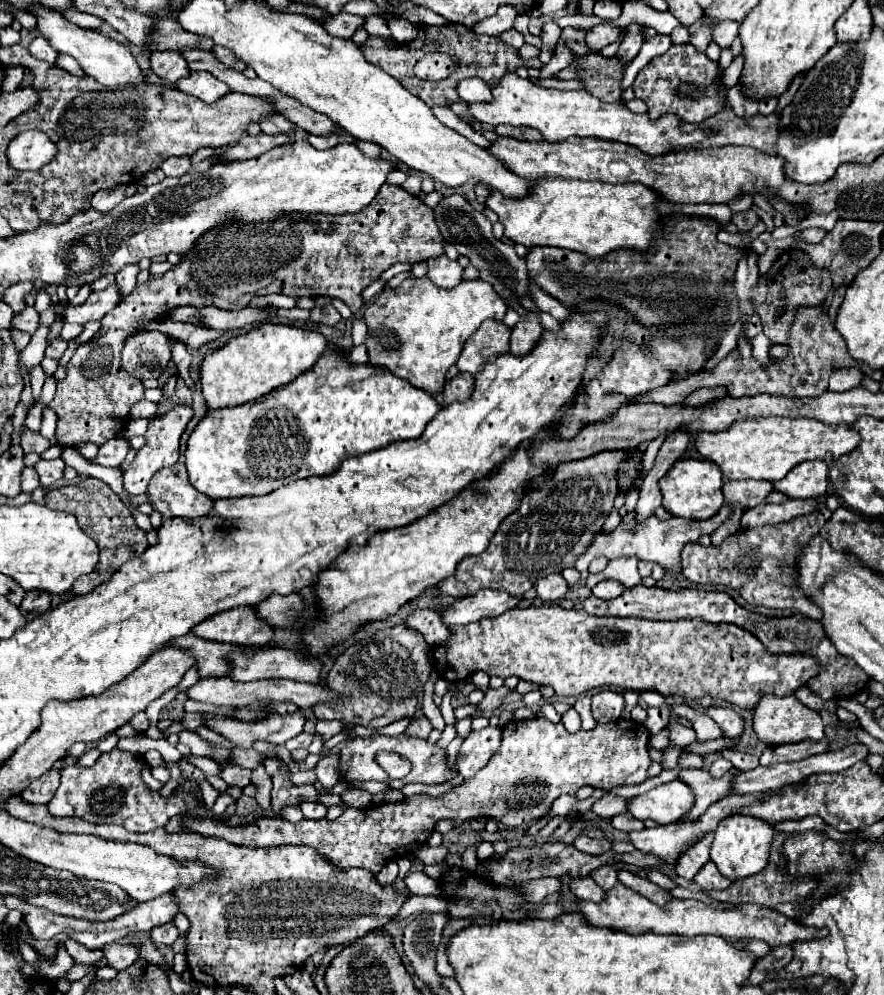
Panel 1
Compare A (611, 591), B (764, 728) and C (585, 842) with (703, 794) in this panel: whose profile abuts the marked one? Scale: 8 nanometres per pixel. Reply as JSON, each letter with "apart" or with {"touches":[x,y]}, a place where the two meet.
{"A":"apart","B":"apart","C":"apart"}

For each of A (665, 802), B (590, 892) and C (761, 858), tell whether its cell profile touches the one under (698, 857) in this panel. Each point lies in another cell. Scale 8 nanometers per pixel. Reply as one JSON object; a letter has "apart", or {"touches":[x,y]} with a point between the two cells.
{"A":"apart","B":"apart","C":{"touches":[710,846]}}

